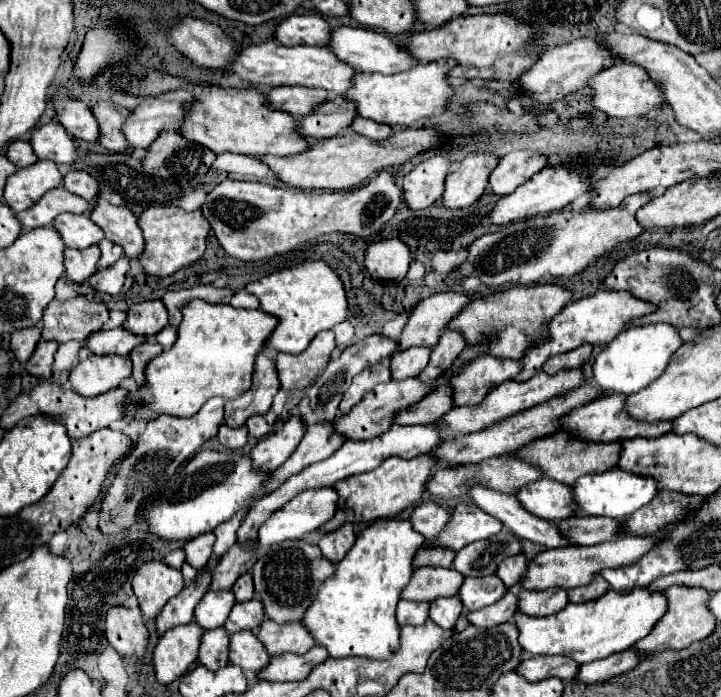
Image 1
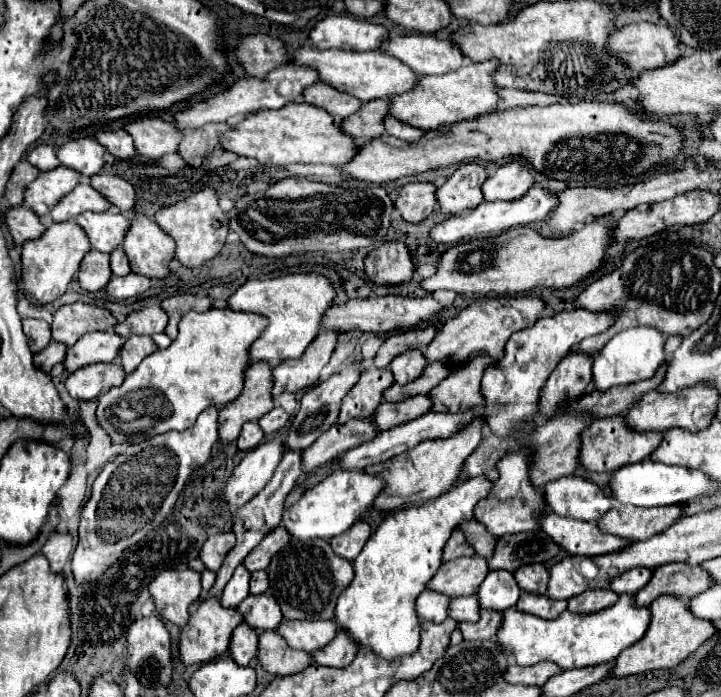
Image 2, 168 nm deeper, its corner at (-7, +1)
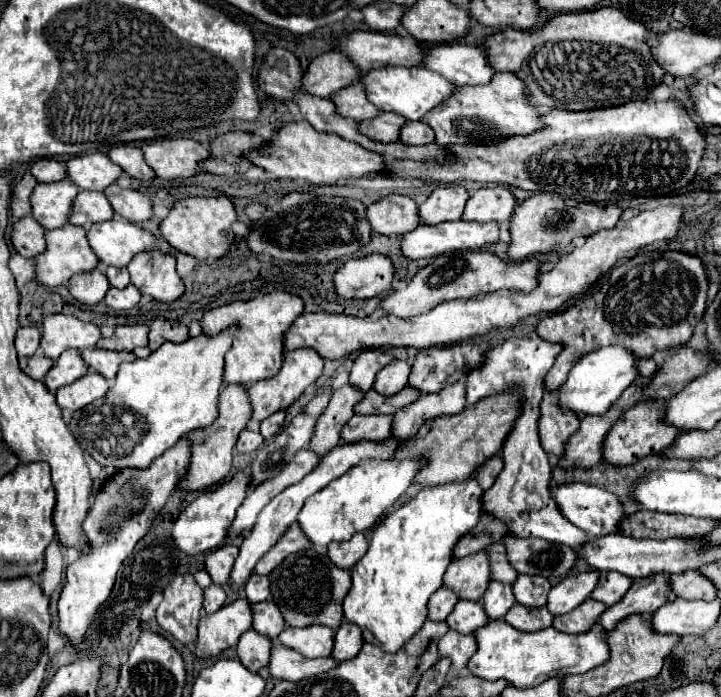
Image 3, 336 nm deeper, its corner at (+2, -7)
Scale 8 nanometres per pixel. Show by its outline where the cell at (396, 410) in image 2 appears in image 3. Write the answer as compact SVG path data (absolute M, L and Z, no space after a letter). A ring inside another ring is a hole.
M355 414L345 424L345 428L341 432L341 440L343 442L359 442L359 440L379 442L379 440L387 440L387 438L391 438L391 424L393 424L393 416Z

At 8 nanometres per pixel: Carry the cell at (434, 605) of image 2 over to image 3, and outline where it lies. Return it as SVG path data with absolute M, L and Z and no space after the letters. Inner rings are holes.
M439 588L433 596L431 596L431 600L429 600L429 614L427 614L427 618L429 620L433 620L433 622L441 622L441 620L445 620L447 616L449 616L449 612L453 610L453 606L457 604L457 596L451 592L451 590L447 590L447 588Z

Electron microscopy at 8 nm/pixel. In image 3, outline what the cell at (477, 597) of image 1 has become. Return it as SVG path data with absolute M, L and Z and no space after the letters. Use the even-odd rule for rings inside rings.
M491 580L485 594L483 594L483 610L489 618L503 618L509 608L515 604L515 596L509 584Z

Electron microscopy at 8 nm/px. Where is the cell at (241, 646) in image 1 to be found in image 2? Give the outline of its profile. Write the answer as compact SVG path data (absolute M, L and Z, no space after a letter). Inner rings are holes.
M278 632L260 634L260 664L274 676L290 676L312 666L312 654L292 650Z

